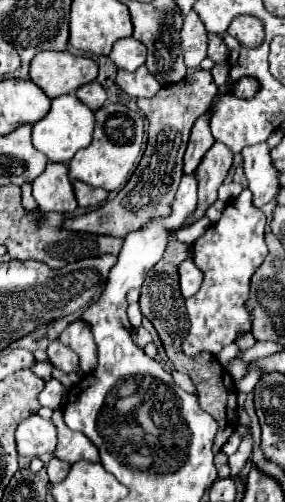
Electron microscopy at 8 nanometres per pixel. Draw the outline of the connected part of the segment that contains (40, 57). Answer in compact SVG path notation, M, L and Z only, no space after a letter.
M40 51L32 63L30 63L30 79L50 97L60 97L66 93L74 93L76 87L82 87L90 81L94 81L98 75L98 65L94 59L90 57L80 57L80 55L72 55L68 51Z

